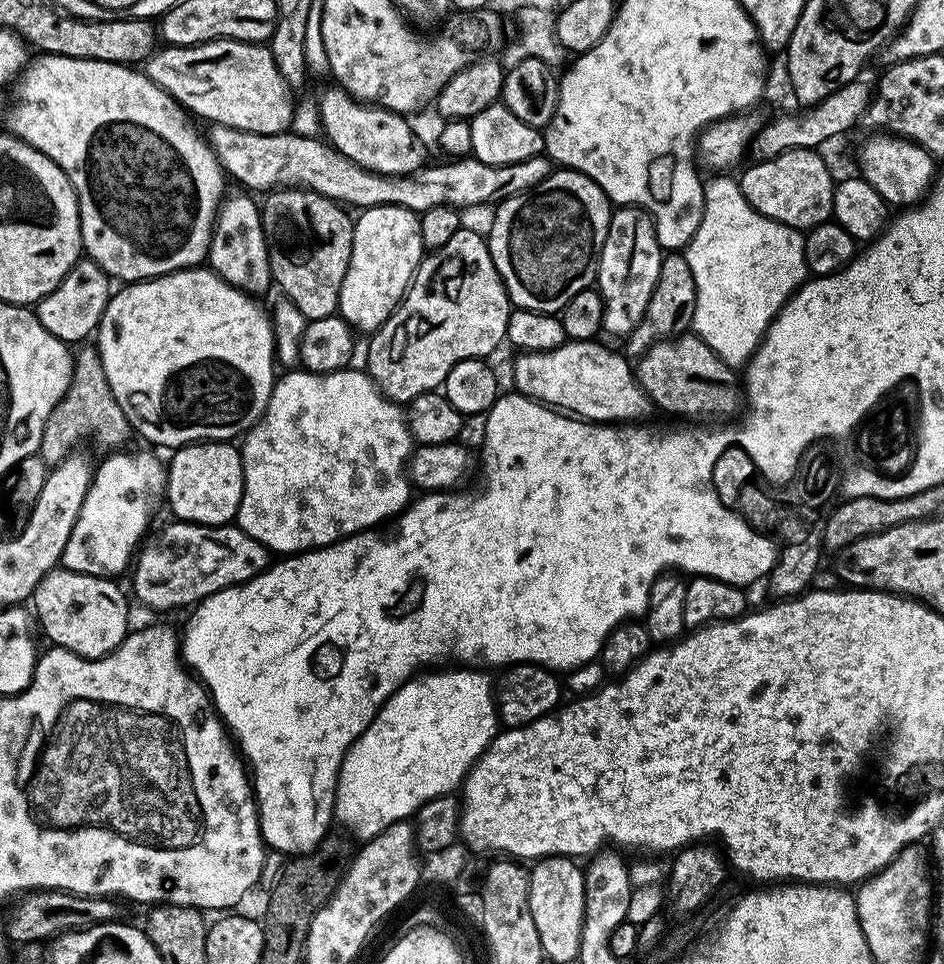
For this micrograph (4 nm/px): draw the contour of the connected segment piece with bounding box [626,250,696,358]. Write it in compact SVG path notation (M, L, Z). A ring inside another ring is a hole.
M672 250L664 256L662 266L658 270L658 282L654 286L654 294L650 294L650 303L646 305L646 314L638 321L638 326L626 338L627 355L639 358L647 354L652 346L663 340L687 333L692 327L694 306L696 305L696 287L694 274L690 274L690 262L687 255L680 250Z

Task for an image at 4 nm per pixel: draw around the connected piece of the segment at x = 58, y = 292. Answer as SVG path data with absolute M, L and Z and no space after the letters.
M81 258L62 278L62 282L50 294L46 294L35 305L34 311L38 322L54 334L63 344L79 345L93 335L100 326L100 319L108 305L108 299L114 291L113 281L92 260Z

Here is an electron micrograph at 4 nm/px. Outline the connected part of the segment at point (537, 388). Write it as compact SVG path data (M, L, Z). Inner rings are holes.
M568 340L562 346L558 346L554 350L546 350L545 352L520 352L517 355L517 360L512 364L512 380L516 383L515 391L521 396L528 396L531 400L539 400L542 404L547 404L557 410L567 410L571 415L582 419L599 422L602 424L630 424L633 422L644 422L649 418L648 415L654 412L654 405L648 395L642 390L642 386L636 381L636 373L633 365L630 363L627 355L615 352L612 348L607 348L606 345L600 344L596 340Z

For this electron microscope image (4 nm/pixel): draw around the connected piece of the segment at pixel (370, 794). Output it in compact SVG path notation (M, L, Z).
M448 666L445 672L436 671L440 670L428 670L423 674L413 676L389 700L385 700L383 706L378 710L376 717L370 722L370 726L366 726L366 730L350 745L348 753L344 756L344 761L338 774L338 782L336 783L334 820L337 825L341 824L345 828L341 828L345 833L351 834L357 841L373 840L375 836L382 834L382 830L386 830L386 826L394 826L400 820L408 820L415 817L418 809L426 802L430 802L430 798L438 798L439 796L455 793L463 785L464 777L475 766L480 755L490 747L493 738L497 734L498 717L496 714L494 680L491 680L488 676L483 676L480 670L472 666Z

